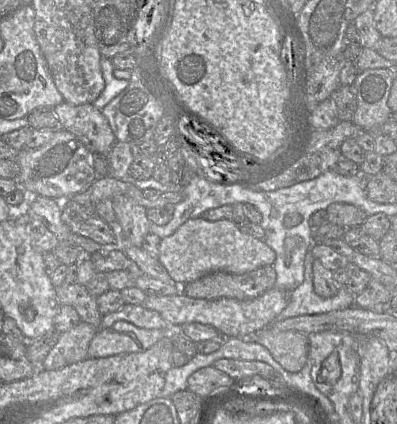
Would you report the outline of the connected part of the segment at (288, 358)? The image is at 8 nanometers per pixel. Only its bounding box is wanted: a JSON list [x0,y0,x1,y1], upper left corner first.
[248,327,309,372]

